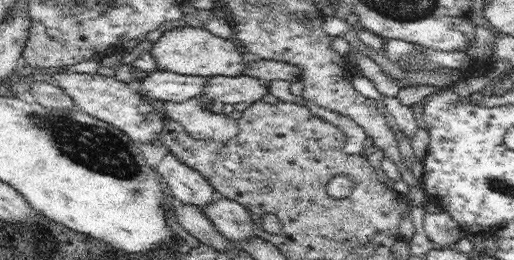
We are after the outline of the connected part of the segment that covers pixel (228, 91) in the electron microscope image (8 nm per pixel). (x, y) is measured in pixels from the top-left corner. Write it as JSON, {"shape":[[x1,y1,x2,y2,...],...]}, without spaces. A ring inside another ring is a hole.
{"shape":[[242,75,232,76,211,76,204,86,203,96,205,99,218,100,222,103,254,103,262,100,268,93,266,80]]}

